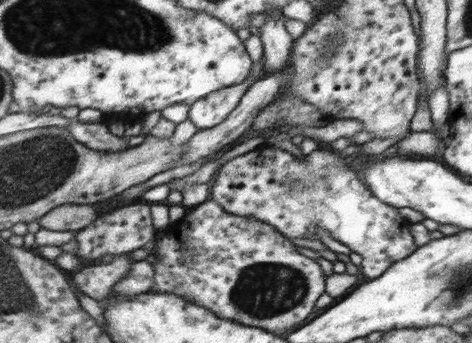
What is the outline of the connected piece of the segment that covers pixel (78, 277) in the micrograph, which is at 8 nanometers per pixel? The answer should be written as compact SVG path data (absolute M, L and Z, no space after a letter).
M125 253L116 256L110 263L86 266L70 277L77 289L100 303L112 294L113 288L129 273L135 262L129 253Z

